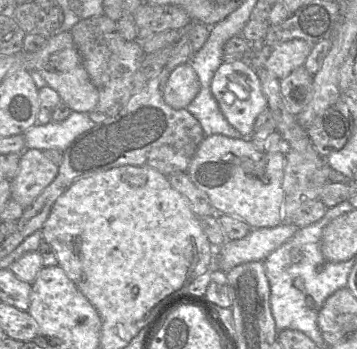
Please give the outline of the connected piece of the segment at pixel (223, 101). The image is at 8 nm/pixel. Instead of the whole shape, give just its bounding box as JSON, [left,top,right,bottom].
[211,57,268,136]

